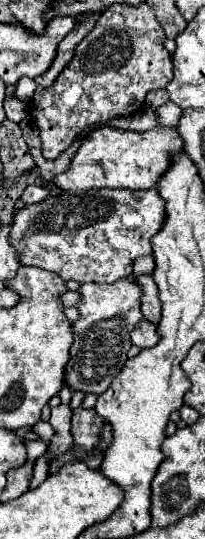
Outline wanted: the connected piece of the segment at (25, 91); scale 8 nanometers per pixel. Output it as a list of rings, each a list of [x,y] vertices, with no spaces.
[[[22,77],[22,79],[16,83],[16,97],[22,99],[22,101],[30,101],[32,95],[34,95],[34,91],[36,91],[36,83],[34,83],[34,79],[30,79],[30,77]]]

